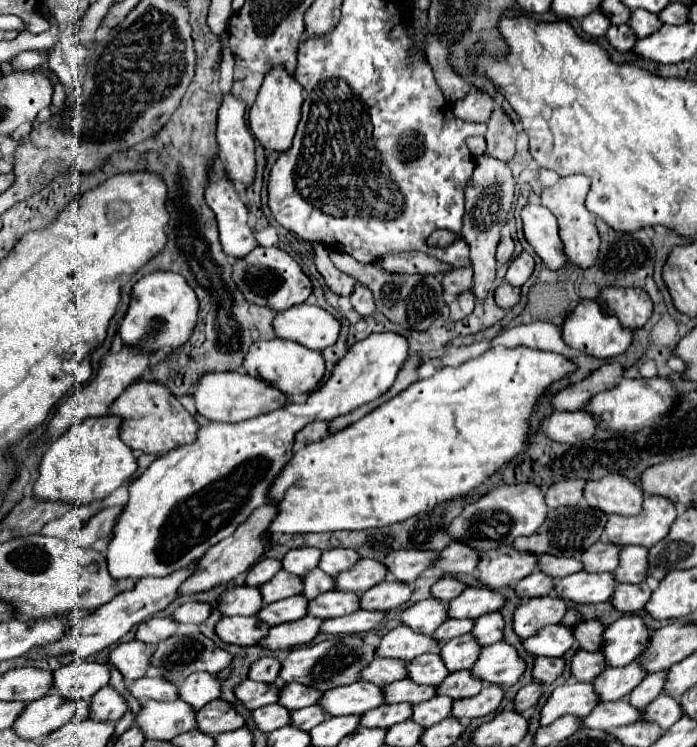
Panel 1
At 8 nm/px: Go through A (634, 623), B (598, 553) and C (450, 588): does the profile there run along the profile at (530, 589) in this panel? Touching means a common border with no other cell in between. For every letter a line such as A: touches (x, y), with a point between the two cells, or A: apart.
A: apart
B: apart
C: apart

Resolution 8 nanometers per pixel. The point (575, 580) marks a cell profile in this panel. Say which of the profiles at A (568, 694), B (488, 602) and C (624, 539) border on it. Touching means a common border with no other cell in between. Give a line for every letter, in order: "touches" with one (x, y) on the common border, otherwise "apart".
A: apart
B: apart
C: apart

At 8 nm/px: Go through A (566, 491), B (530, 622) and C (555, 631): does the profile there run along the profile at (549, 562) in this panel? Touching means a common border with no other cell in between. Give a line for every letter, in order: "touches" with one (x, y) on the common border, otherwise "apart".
A: apart
B: apart
C: apart

